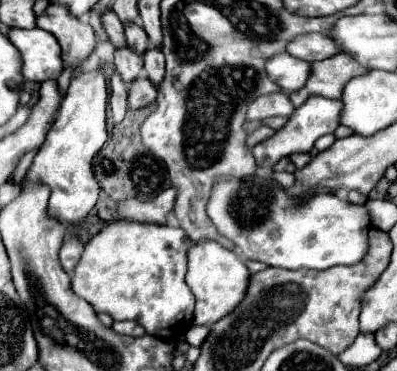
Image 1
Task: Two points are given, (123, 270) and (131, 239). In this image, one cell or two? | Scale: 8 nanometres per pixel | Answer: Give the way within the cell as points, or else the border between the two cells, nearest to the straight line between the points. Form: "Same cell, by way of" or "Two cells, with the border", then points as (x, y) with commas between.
Same cell, by way of (127, 255)

